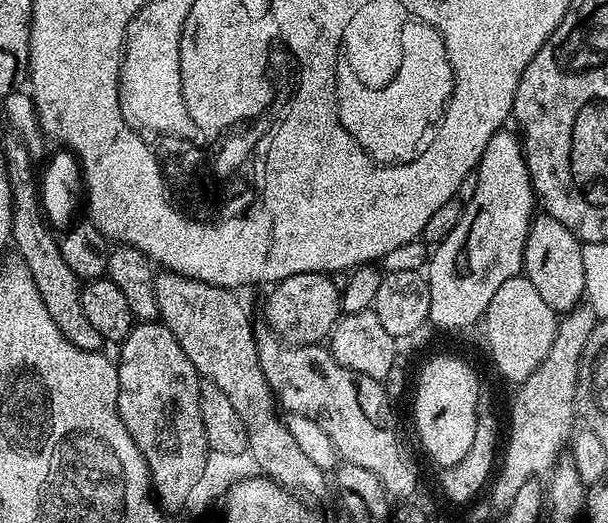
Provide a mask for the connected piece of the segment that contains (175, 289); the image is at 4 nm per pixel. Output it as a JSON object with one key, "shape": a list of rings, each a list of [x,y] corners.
{"shape":[[[165,270],[155,275],[154,289],[161,323],[172,330],[199,377],[220,386],[228,394],[228,402],[236,406],[236,414],[248,430],[248,456],[258,463],[257,471],[303,497],[324,495],[327,473],[300,451],[300,445],[288,434],[285,419],[278,417],[275,394],[260,370],[255,325],[250,324],[245,306],[238,301],[239,293]]]}

